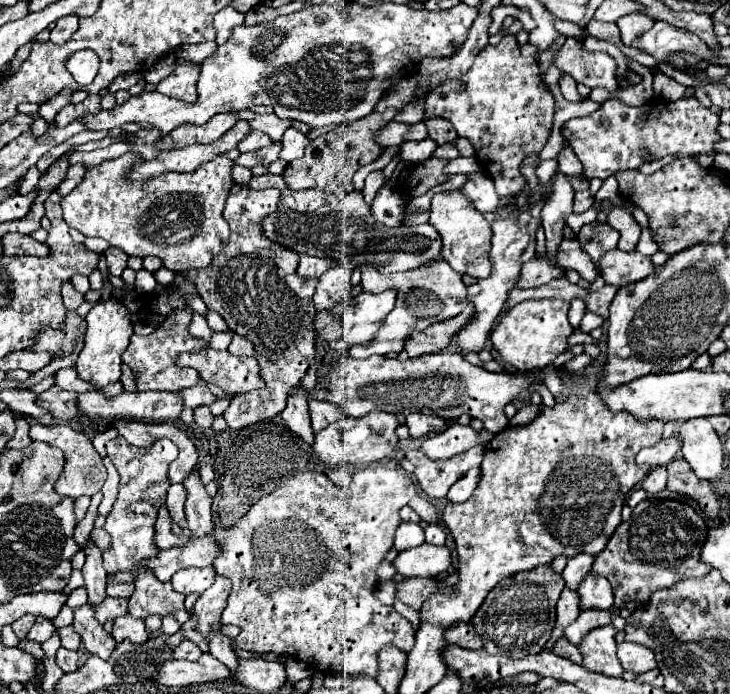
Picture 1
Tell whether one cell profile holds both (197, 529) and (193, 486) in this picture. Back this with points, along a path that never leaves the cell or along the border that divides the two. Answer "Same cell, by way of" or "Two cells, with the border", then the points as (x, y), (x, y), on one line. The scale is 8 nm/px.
Same cell, by way of (192, 514)

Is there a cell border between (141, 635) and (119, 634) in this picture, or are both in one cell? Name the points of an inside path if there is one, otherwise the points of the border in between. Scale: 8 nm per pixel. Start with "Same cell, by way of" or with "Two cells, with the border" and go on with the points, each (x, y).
Same cell, by way of (130, 632)

